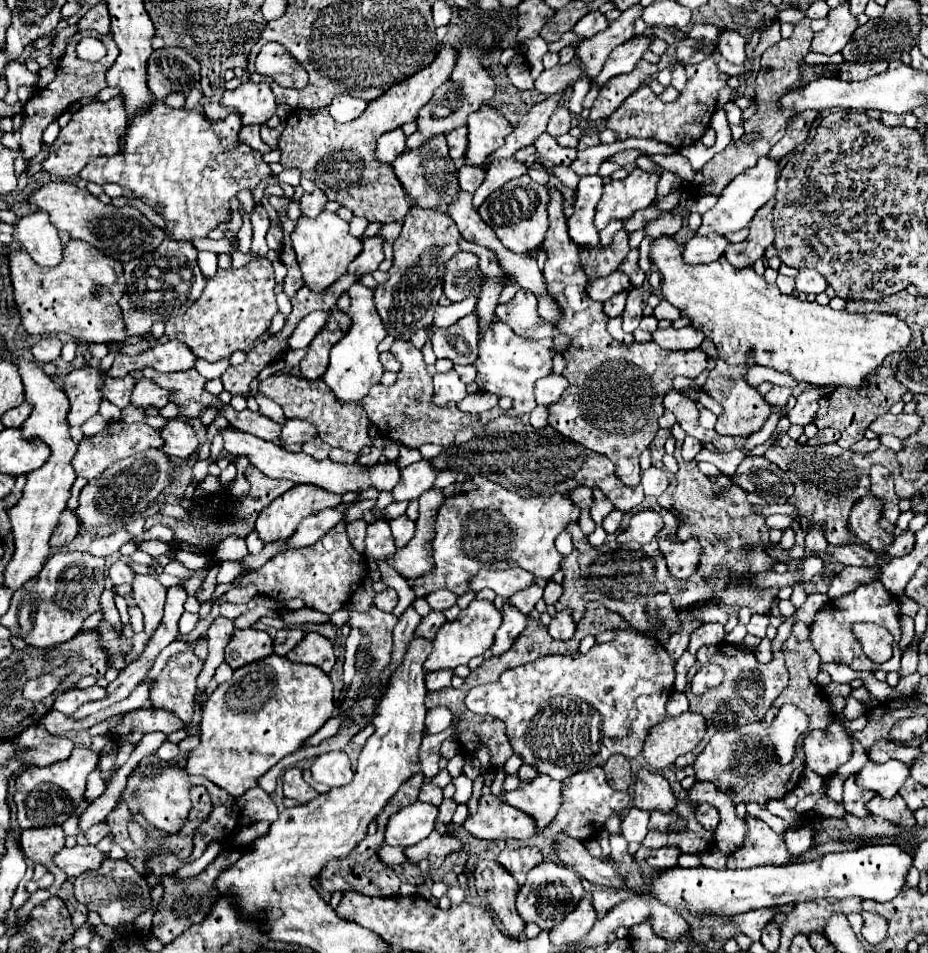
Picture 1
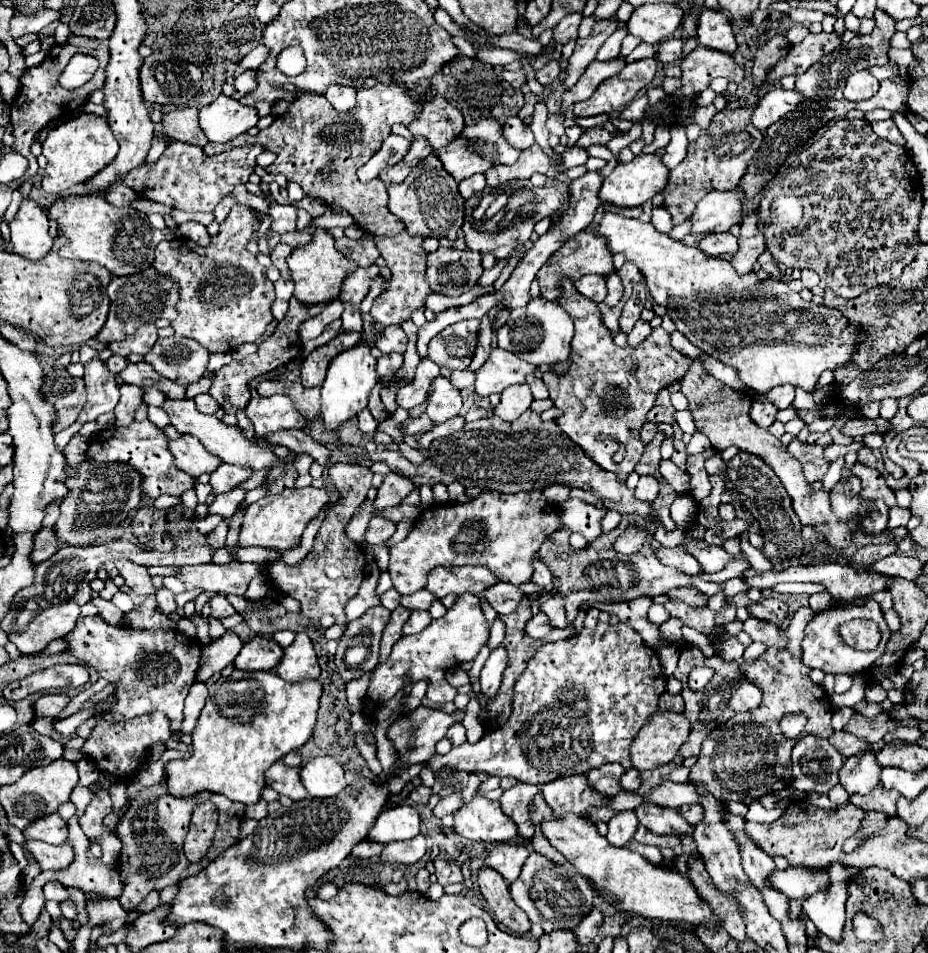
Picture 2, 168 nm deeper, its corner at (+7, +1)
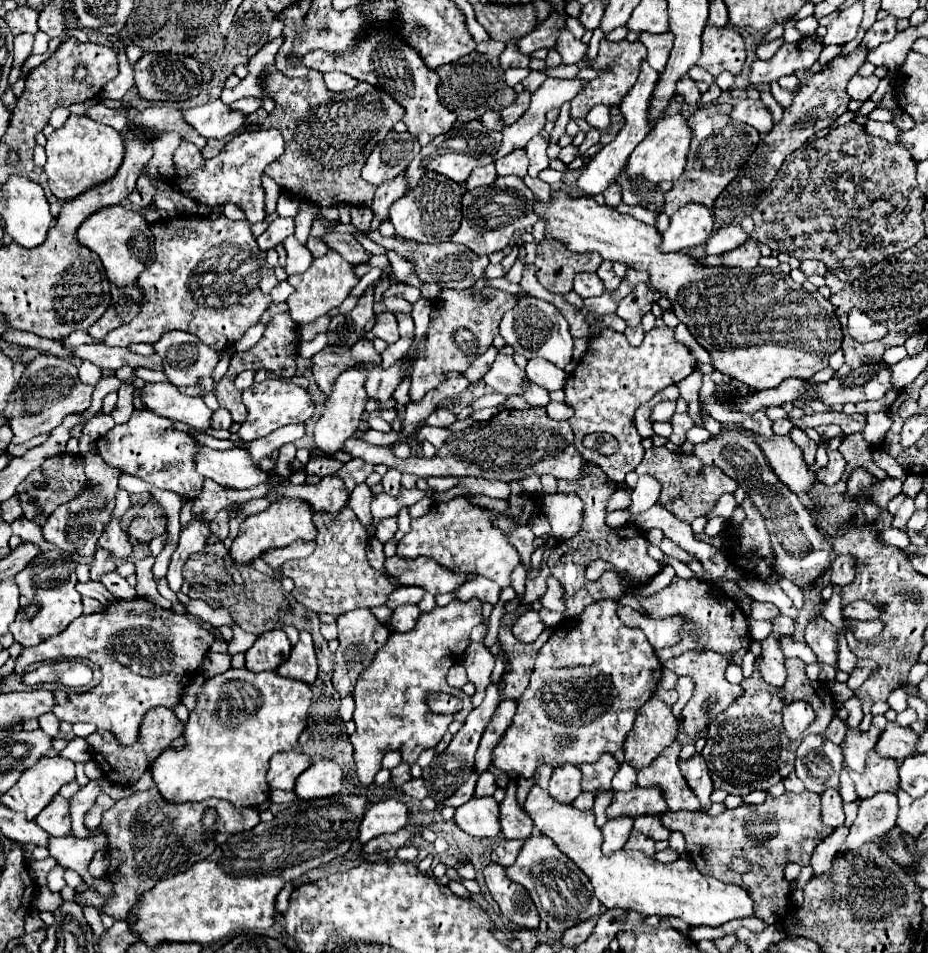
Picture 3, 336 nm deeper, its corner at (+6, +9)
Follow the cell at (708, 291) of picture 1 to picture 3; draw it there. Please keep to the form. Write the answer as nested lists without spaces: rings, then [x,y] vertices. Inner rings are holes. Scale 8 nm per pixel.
[[[555,191],[555,193],[551,193],[551,199],[549,199],[547,203],[541,201],[539,197],[535,197],[535,201],[533,201],[533,211],[539,215],[539,219],[545,221],[545,235],[549,235],[549,237],[561,241],[569,251],[573,251],[573,253],[595,253],[595,251],[597,251],[605,261],[619,261],[619,263],[623,263],[623,265],[627,265],[627,267],[633,267],[633,269],[639,269],[639,271],[645,269],[645,271],[651,275],[651,281],[649,281],[649,283],[651,283],[659,293],[663,293],[663,295],[671,301],[673,313],[677,315],[677,319],[683,321],[683,323],[689,327],[689,331],[691,331],[691,335],[697,339],[697,343],[711,355],[711,365],[713,365],[717,371],[721,371],[721,373],[725,373],[725,375],[729,375],[729,377],[733,377],[733,379],[737,379],[737,381],[749,385],[751,389],[757,389],[757,391],[759,391],[759,389],[771,389],[771,387],[777,387],[781,381],[785,381],[785,379],[789,379],[789,377],[809,379],[809,377],[813,377],[817,371],[821,371],[821,369],[827,367],[827,357],[833,355],[833,351],[841,349],[841,341],[843,341],[841,323],[839,323],[839,319],[835,317],[835,313],[827,313],[827,311],[823,309],[823,305],[821,305],[821,293],[819,293],[819,291],[815,291],[815,293],[805,291],[803,285],[795,283],[789,275],[781,273],[779,269],[763,269],[763,267],[759,267],[759,265],[753,267],[753,269],[701,267],[699,261],[691,259],[689,255],[683,255],[683,253],[661,253],[661,251],[657,249],[657,245],[661,243],[661,235],[659,235],[659,231],[657,231],[655,227],[645,225],[645,223],[633,219],[631,215],[623,215],[623,213],[619,213],[617,209],[613,209],[613,207],[609,207],[609,205],[599,205],[593,197],[571,197],[571,195],[565,193],[565,191]]]

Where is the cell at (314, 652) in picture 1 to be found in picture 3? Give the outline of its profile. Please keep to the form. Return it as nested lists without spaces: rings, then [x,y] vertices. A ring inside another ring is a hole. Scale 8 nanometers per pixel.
[[[301,631],[299,643],[293,645],[289,661],[285,661],[277,673],[287,679],[297,679],[307,685],[313,685],[317,677],[317,659],[315,659],[315,649],[313,649],[313,639],[309,633]]]

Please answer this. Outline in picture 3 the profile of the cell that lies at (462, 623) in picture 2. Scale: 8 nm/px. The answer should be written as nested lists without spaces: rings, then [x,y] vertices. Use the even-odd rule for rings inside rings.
[[[477,599],[467,601],[465,605],[451,601],[445,607],[421,613],[411,631],[391,633],[385,647],[377,649],[375,661],[359,675],[353,691],[353,721],[357,731],[351,735],[351,745],[361,785],[367,787],[373,783],[387,751],[399,751],[403,761],[413,765],[423,749],[435,747],[441,741],[453,721],[465,721],[471,711],[471,699],[461,689],[449,687],[445,675],[457,657],[469,647],[469,633],[483,619],[481,605],[483,603]],[[429,693],[451,693],[453,697],[459,697],[465,707],[455,715],[431,713],[427,707]]]

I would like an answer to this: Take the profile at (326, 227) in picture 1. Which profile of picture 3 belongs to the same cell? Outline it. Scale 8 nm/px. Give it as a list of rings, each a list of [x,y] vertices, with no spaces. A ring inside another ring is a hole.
[[[329,249],[329,253],[325,257],[319,257],[319,259],[313,259],[313,265],[301,273],[301,275],[291,275],[287,279],[293,287],[295,287],[295,293],[289,295],[287,299],[287,307],[289,307],[289,315],[293,321],[297,321],[299,325],[305,325],[305,323],[311,323],[315,321],[319,315],[325,315],[329,313],[331,309],[339,307],[351,293],[351,289],[359,283],[357,275],[353,273],[351,265],[333,249]]]

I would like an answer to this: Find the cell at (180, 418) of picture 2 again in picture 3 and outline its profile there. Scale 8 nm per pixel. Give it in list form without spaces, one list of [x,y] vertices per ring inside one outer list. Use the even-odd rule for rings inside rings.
[[[145,383],[141,391],[143,405],[163,417],[187,423],[199,431],[209,427],[211,409],[203,403],[203,397],[181,395],[177,387],[165,383]]]

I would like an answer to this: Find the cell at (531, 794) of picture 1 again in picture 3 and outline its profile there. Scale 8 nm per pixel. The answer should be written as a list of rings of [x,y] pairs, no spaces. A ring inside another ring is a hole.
[[[515,781],[509,783],[505,799],[501,803],[501,835],[503,839],[529,839],[533,831],[533,821],[531,817],[517,805],[515,799]]]

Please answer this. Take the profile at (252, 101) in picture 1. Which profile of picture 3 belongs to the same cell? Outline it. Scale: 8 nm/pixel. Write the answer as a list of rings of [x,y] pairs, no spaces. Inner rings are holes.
[[[219,99],[183,111],[183,119],[205,139],[223,139],[245,125],[245,117],[241,113],[229,111],[229,107],[225,107],[225,103]]]

